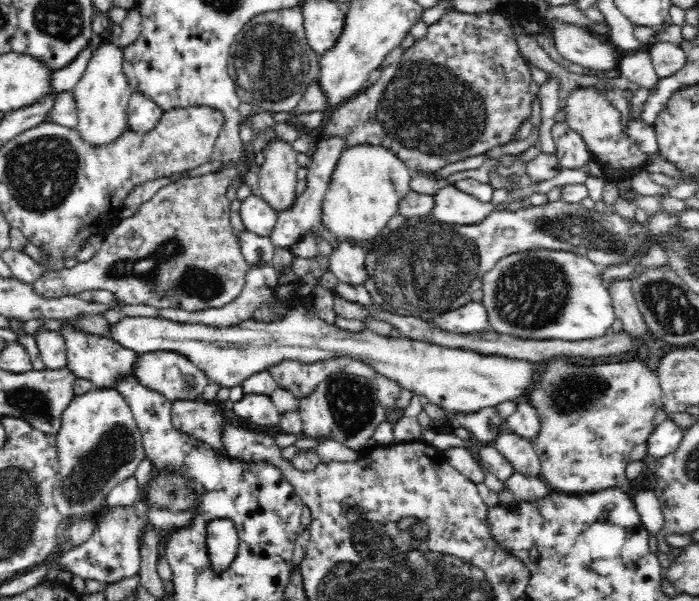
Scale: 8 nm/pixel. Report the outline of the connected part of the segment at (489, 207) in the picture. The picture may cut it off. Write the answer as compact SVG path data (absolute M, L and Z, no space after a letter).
M446 185L434 195L436 204L433 217L440 222L473 225L483 221L491 212L501 211L503 205L494 206L493 202L482 202L475 196L458 190L454 185Z

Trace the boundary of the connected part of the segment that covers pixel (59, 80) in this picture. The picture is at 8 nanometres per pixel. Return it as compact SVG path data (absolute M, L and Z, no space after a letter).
M94 34L94 38L88 43L86 50L82 51L80 56L76 57L68 66L55 70L50 74L50 84L52 94L71 92L76 83L82 78L87 64L93 56L93 51L98 48L102 42L101 36Z

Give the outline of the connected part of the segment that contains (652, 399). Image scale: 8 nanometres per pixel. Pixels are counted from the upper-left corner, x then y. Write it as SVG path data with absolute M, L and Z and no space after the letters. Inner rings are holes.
M564 358L541 362L540 372L534 376L525 395L526 401L538 413L539 434L530 442L541 462L541 478L552 491L566 494L595 493L620 488L626 480L626 466L632 462L630 454L638 444L647 443L655 426L656 410L662 407L660 385L656 372L642 361L612 362L598 366L570 364Z

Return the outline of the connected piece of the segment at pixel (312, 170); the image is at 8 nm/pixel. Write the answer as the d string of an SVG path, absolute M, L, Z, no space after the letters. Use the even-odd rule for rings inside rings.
M334 138L328 140L317 140L310 153L310 163L307 165L307 184L303 193L297 196L296 202L288 211L277 213L276 226L270 232L270 240L274 248L290 248L298 240L310 232L316 226L317 221L321 220L322 204L328 184L338 159L342 152L342 139Z

